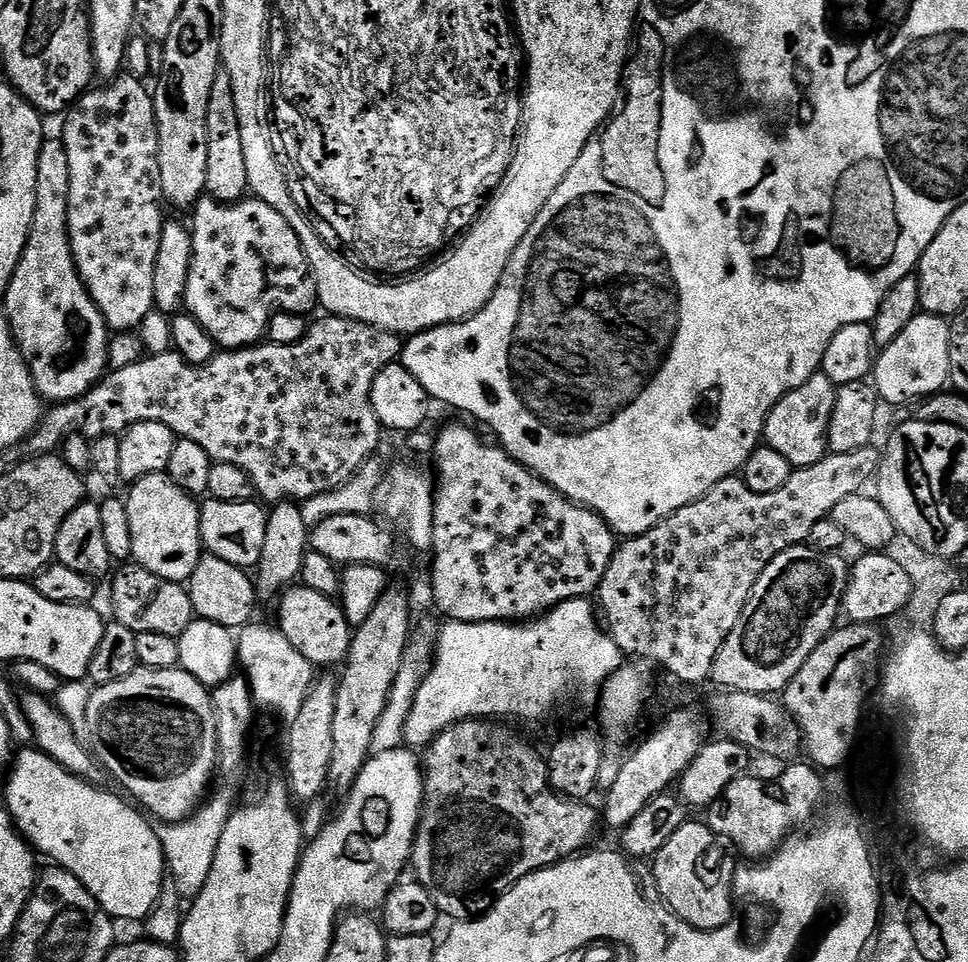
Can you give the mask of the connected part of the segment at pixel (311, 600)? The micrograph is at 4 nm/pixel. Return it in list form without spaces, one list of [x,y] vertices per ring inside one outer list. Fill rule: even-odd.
[[[293,586],[284,589],[278,603],[280,603],[278,629],[289,640],[294,650],[298,650],[303,658],[315,666],[343,665],[348,659],[354,632],[344,616],[343,607],[333,597],[318,594],[318,590]]]

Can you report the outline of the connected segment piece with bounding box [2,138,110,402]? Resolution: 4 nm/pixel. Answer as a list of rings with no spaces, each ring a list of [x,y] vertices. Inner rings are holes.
[[[52,138],[45,139],[44,145],[40,148],[38,154],[38,186],[36,187],[36,205],[34,206],[34,218],[30,222],[30,234],[26,238],[26,246],[22,250],[22,258],[18,262],[18,266],[14,270],[14,274],[10,278],[10,286],[2,293],[2,310],[8,315],[8,325],[12,328],[12,337],[16,339],[18,350],[22,354],[22,358],[28,367],[28,373],[32,376],[32,381],[37,392],[48,402],[67,402],[76,400],[79,396],[85,396],[109,371],[108,366],[108,342],[110,339],[110,329],[108,323],[102,318],[102,314],[98,310],[98,306],[90,298],[84,283],[82,282],[76,263],[74,262],[74,254],[70,250],[70,234],[68,233],[68,207],[70,206],[70,161],[66,159],[66,146],[63,139]]]

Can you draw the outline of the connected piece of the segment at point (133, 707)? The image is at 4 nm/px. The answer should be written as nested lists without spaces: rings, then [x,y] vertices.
[[[138,667],[118,682],[99,685],[89,698],[83,735],[99,767],[111,779],[113,776],[141,809],[156,815],[160,822],[172,824],[189,819],[204,804],[210,792],[208,783],[218,772],[220,739],[212,697],[201,681],[181,667],[170,670]]]

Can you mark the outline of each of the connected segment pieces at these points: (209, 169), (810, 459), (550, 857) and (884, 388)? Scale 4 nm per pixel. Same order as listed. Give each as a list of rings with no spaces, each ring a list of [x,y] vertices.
[[[219,72],[210,86],[210,107],[206,110],[206,186],[207,195],[215,198],[219,204],[236,204],[249,195],[246,182],[246,161],[242,146],[242,126],[238,126],[238,106],[234,106],[234,86],[230,86],[230,74]]]
[[[823,370],[818,371],[806,382],[802,382],[798,390],[790,390],[790,394],[783,396],[774,406],[774,410],[770,410],[764,423],[763,443],[767,447],[778,450],[778,454],[782,454],[782,458],[786,458],[786,462],[790,462],[793,469],[814,466],[814,462],[821,460],[828,452],[828,426],[830,414],[834,412],[837,387],[834,382],[830,382],[830,378],[826,378]]]
[[[488,718],[479,720],[463,720],[454,726],[450,726],[434,742],[428,745],[422,756],[422,771],[424,773],[424,805],[420,807],[420,825],[416,828],[416,841],[412,847],[411,871],[416,871],[415,883],[423,886],[434,898],[437,913],[449,916],[452,922],[467,922],[477,920],[478,917],[488,913],[489,905],[497,898],[504,895],[522,878],[526,878],[531,872],[537,872],[548,868],[551,864],[558,864],[562,860],[570,860],[573,856],[583,853],[589,847],[588,844],[596,836],[596,823],[602,820],[601,813],[591,808],[591,803],[579,800],[569,800],[567,796],[560,795],[552,788],[548,781],[548,762],[534,745],[528,740],[523,740],[512,728],[507,728],[507,723],[493,722]]]
[[[921,314],[915,316],[877,355],[874,361],[874,387],[879,399],[888,404],[904,404],[907,400],[923,401],[936,395],[949,383],[950,370],[950,330],[949,321],[942,316]]]

